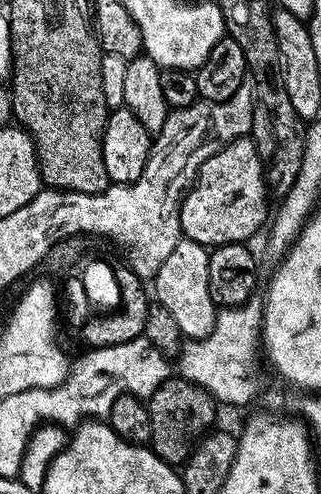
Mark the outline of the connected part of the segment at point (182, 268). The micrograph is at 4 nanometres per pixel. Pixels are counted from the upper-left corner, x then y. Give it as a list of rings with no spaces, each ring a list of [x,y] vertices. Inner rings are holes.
[[[182,237],[181,241],[175,244],[175,252],[171,252],[171,256],[167,256],[167,260],[163,260],[163,268],[159,268],[156,278],[152,279],[151,286],[157,289],[156,301],[161,302],[163,308],[167,308],[167,312],[171,312],[171,316],[175,316],[175,324],[179,324],[181,333],[186,339],[205,338],[212,332],[217,319],[218,307],[211,296],[209,250],[206,247],[200,246],[195,240]]]

